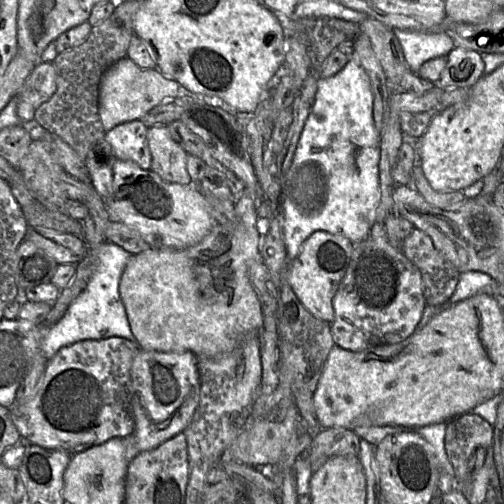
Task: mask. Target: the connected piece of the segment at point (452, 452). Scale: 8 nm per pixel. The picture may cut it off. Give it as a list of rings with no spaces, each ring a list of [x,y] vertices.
[[[474,413],[461,414],[446,422],[444,447],[457,484],[464,484],[471,477],[468,463],[473,451],[480,446],[491,447],[493,438],[493,426]]]

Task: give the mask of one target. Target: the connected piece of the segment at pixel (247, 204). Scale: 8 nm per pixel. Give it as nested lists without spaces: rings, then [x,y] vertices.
[[[244,189],[240,197],[235,200],[238,221],[231,226],[215,224],[212,230],[197,244],[185,249],[151,247],[138,254],[132,254],[123,269],[119,281],[119,296],[123,303],[134,341],[141,350],[155,350],[161,352],[190,352],[197,358],[208,358],[231,351],[249,333],[258,333],[263,323],[261,306],[256,292],[248,276],[248,264],[252,259],[260,259],[259,253],[259,217],[256,209],[256,195],[253,191]]]

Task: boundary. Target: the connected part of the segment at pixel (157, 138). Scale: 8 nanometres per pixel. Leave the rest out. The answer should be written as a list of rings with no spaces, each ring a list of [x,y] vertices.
[[[167,125],[149,127],[147,141],[151,153],[151,171],[169,183],[180,185],[191,183],[186,169],[188,154],[173,140]]]

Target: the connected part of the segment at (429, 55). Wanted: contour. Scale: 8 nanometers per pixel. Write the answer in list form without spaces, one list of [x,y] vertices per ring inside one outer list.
[[[392,30],[399,40],[409,69],[416,74],[423,63],[437,57],[446,57],[454,48],[452,39],[444,30]]]

